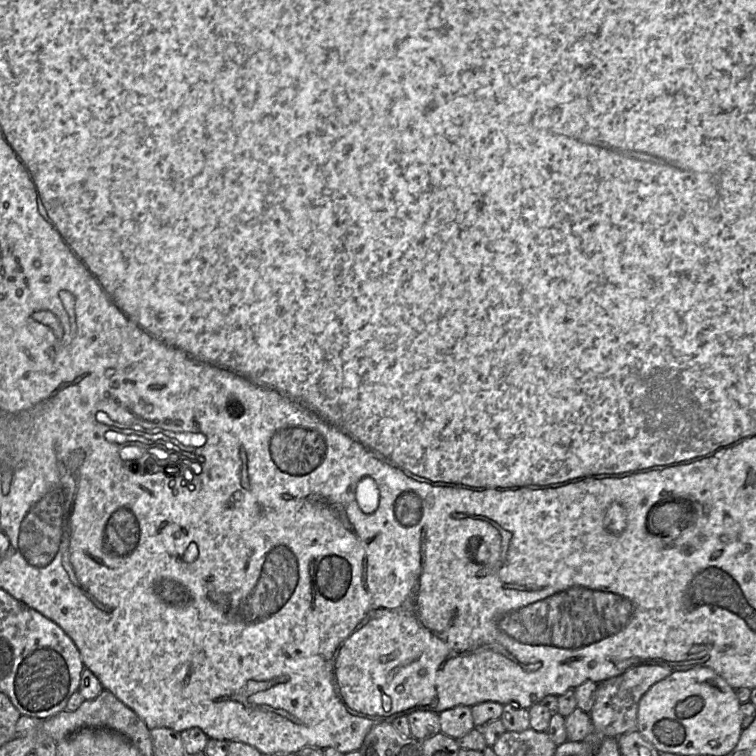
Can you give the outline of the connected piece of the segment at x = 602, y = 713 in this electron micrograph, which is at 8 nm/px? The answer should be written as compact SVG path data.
M639 665L626 670L621 675L597 683L596 700L589 712L594 730L604 737L613 738L637 730L640 699L653 684L668 677L673 671L661 665Z

